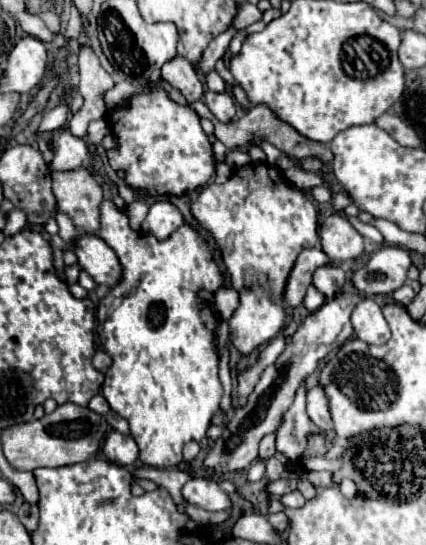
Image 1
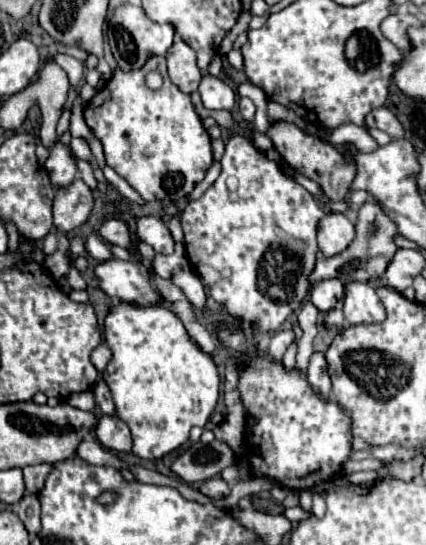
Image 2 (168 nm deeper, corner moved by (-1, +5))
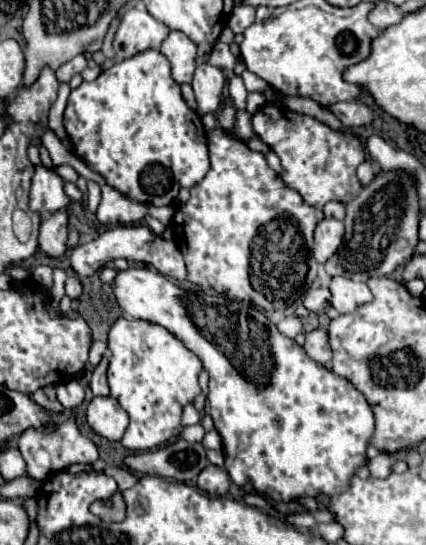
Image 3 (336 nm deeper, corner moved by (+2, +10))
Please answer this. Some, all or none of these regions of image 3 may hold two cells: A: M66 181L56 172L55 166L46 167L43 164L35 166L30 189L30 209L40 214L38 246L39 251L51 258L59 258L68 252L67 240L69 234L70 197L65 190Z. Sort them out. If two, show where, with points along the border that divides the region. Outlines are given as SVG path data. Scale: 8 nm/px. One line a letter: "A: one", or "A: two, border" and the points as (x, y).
A: two, border (69, 209), (66, 207), (59, 208), (40, 219)

